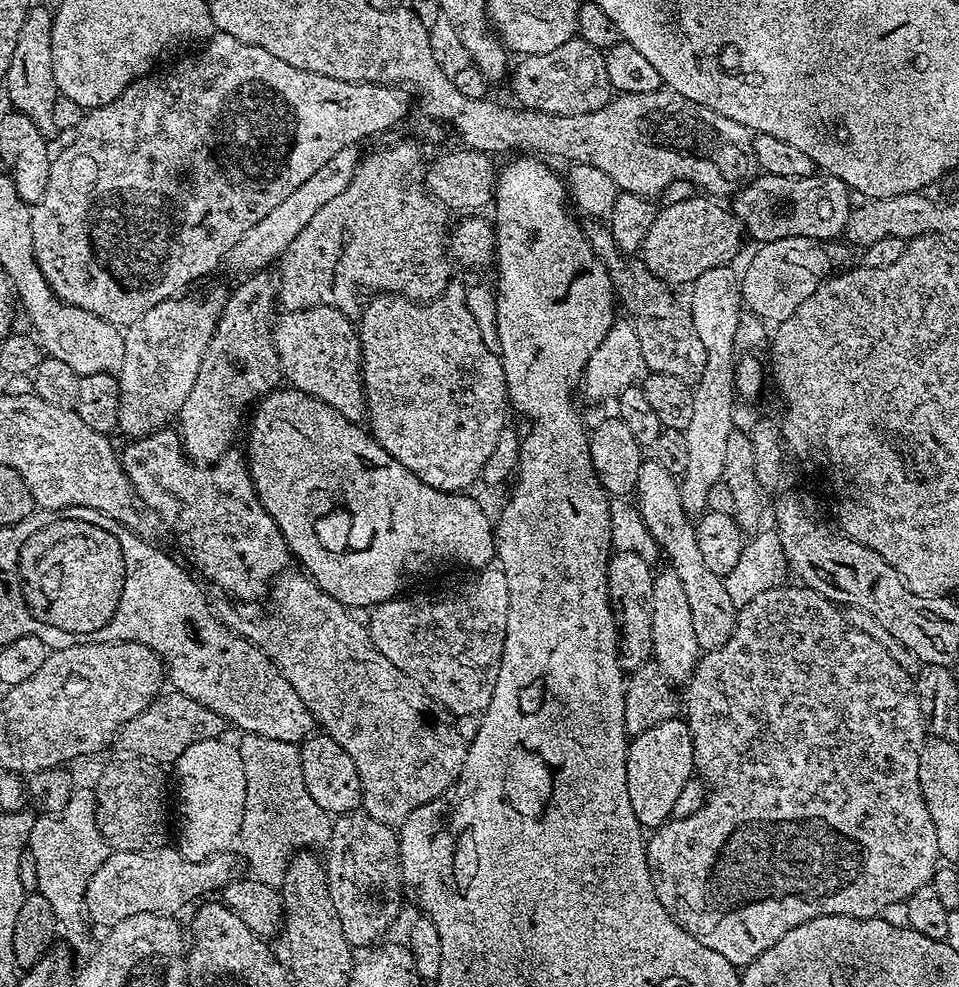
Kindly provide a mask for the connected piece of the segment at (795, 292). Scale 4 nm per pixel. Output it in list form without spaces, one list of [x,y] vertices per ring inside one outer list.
[[[782,238],[760,244],[756,254],[740,276],[743,305],[749,313],[773,324],[779,324],[794,314],[798,308],[820,287],[831,273],[830,258],[819,241],[810,238]]]

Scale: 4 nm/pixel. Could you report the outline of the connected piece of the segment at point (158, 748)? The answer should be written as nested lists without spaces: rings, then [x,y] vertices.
[[[175,690],[161,694],[144,708],[142,714],[135,715],[126,722],[118,733],[118,745],[127,755],[152,760],[162,766],[175,763],[195,742],[219,739],[227,721],[206,706]]]

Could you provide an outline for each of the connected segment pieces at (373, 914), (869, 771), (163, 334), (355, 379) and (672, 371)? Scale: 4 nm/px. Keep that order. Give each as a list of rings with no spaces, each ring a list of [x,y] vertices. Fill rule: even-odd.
[[[363,810],[346,812],[333,819],[326,851],[328,889],[342,922],[342,934],[346,934],[346,942],[353,950],[367,949],[400,916],[402,881],[397,829],[370,818]]]
[[[781,586],[766,590],[754,597],[745,608],[739,609],[736,613],[736,625],[728,641],[721,648],[704,652],[699,662],[696,663],[696,673],[692,675],[691,680],[686,685],[686,691],[688,691],[688,700],[686,696],[686,712],[688,708],[686,723],[694,742],[695,775],[697,777],[701,776],[705,780],[700,779],[706,785],[706,799],[704,805],[696,813],[690,814],[688,818],[682,818],[681,820],[669,820],[667,824],[655,829],[646,840],[650,882],[654,882],[654,894],[658,894],[658,902],[662,902],[662,906],[666,906],[666,910],[672,915],[674,922],[678,922],[678,926],[682,926],[682,930],[686,930],[694,938],[698,938],[698,942],[702,942],[702,946],[707,946],[717,954],[722,954],[722,958],[726,958],[726,962],[737,966],[753,964],[758,957],[766,954],[766,950],[770,950],[770,946],[774,946],[774,942],[778,942],[778,938],[782,938],[784,934],[794,930],[794,926],[802,926],[802,922],[810,922],[814,918],[822,918],[823,916],[849,916],[859,920],[870,920],[879,917],[889,905],[907,901],[914,894],[914,890],[933,883],[933,876],[942,860],[938,850],[938,833],[934,830],[934,818],[930,818],[930,809],[926,807],[926,798],[922,798],[920,754],[926,747],[926,725],[924,712],[920,708],[920,693],[916,691],[916,680],[913,673],[911,676],[870,633],[863,632],[862,629],[848,624],[847,618],[840,613],[843,611],[833,601],[826,599],[824,596],[819,596],[814,590],[803,586],[788,587]]]
[[[212,292],[202,301],[187,296],[175,296],[151,307],[138,321],[125,327],[123,364],[118,369],[120,382],[119,429],[131,439],[140,439],[169,425],[172,418],[185,407],[186,398],[194,388],[202,358],[212,340],[213,330],[220,319],[225,293]]]
[[[330,306],[300,308],[283,315],[271,329],[283,379],[291,387],[313,396],[323,407],[338,410],[350,422],[360,424],[366,416],[366,405],[360,371],[360,337],[353,321],[351,324],[341,309]]]
[[[604,222],[585,223],[584,236],[588,239],[594,254],[604,263],[613,289],[618,290],[619,299],[620,296],[624,299],[629,312],[627,315],[634,318],[638,342],[641,343],[643,367],[649,373],[661,372],[687,382],[696,382],[706,367],[707,356],[706,347],[702,346],[702,341],[694,330],[689,309],[676,301],[676,296],[672,293],[675,291],[663,280],[647,270],[635,272],[628,265],[627,258],[620,253],[620,244],[615,236],[617,233],[611,227],[608,229],[606,225]]]

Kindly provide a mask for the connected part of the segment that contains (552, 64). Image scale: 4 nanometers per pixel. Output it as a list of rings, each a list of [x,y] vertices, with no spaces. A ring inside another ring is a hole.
[[[573,38],[567,40],[562,46],[558,46],[558,50],[550,50],[550,54],[534,54],[533,56],[525,56],[523,58],[517,59],[516,69],[515,64],[511,69],[512,72],[512,96],[517,105],[521,109],[527,110],[529,112],[549,112],[555,116],[577,116],[578,114],[586,114],[587,112],[597,112],[599,108],[604,108],[609,100],[613,99],[614,93],[612,87],[610,86],[610,78],[606,78],[606,66],[604,65],[604,54],[603,51],[594,46],[590,46],[590,42],[579,38]]]

